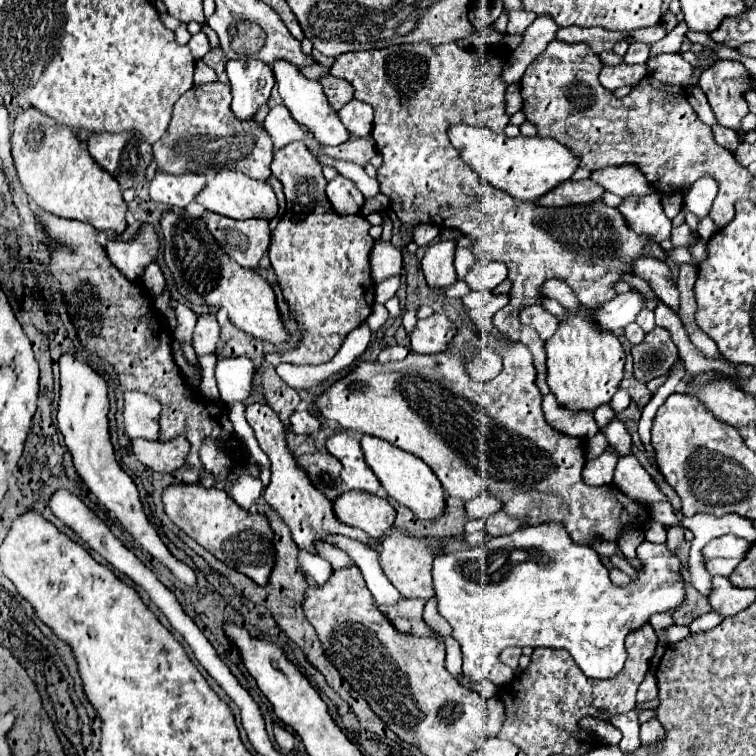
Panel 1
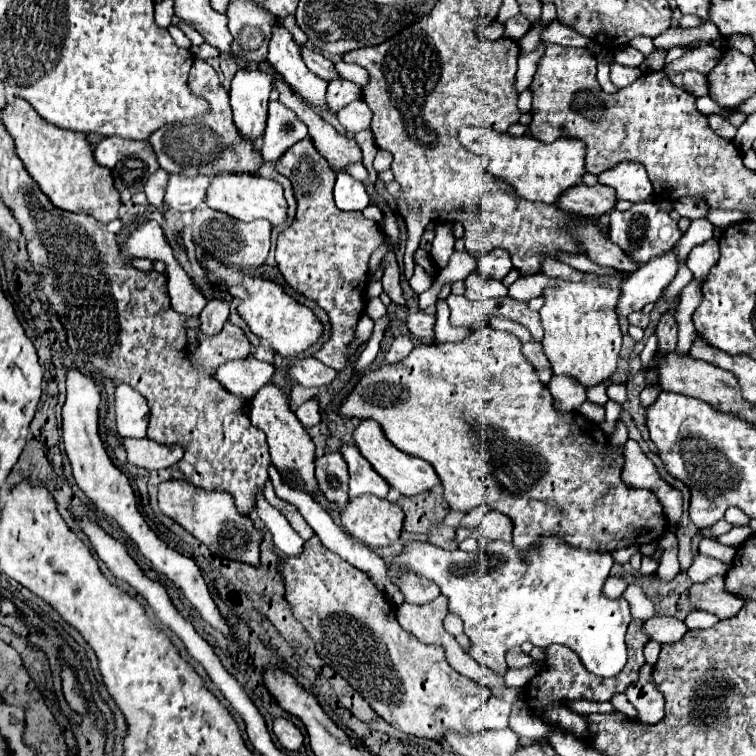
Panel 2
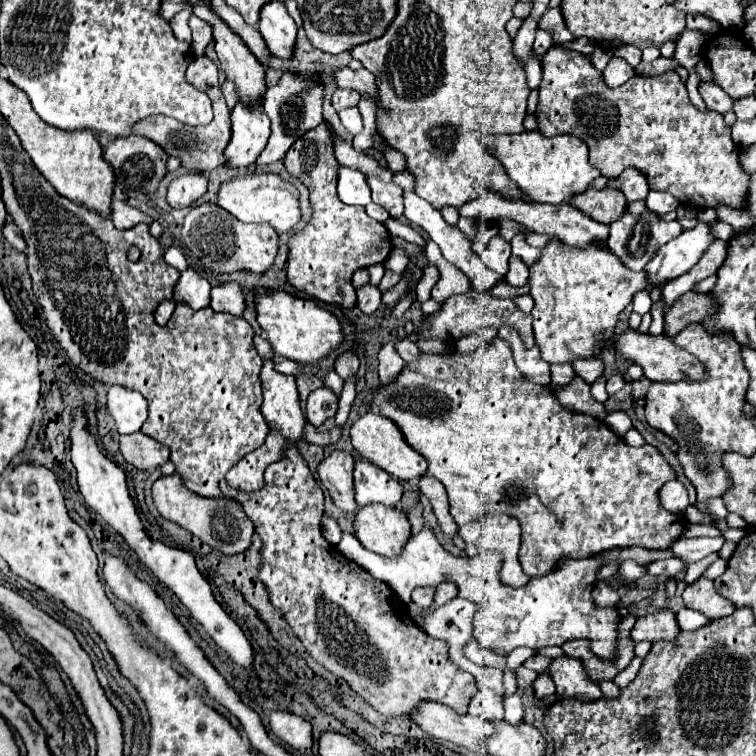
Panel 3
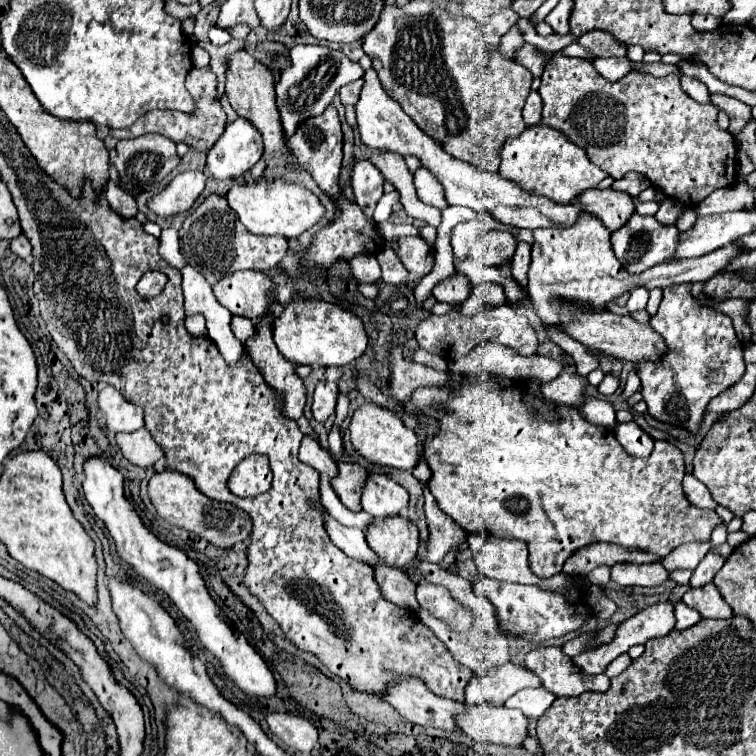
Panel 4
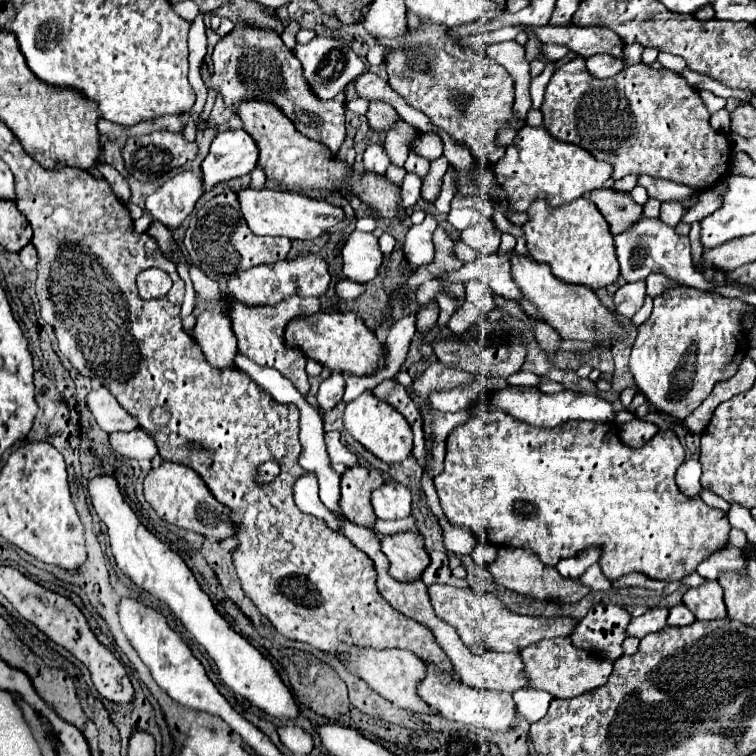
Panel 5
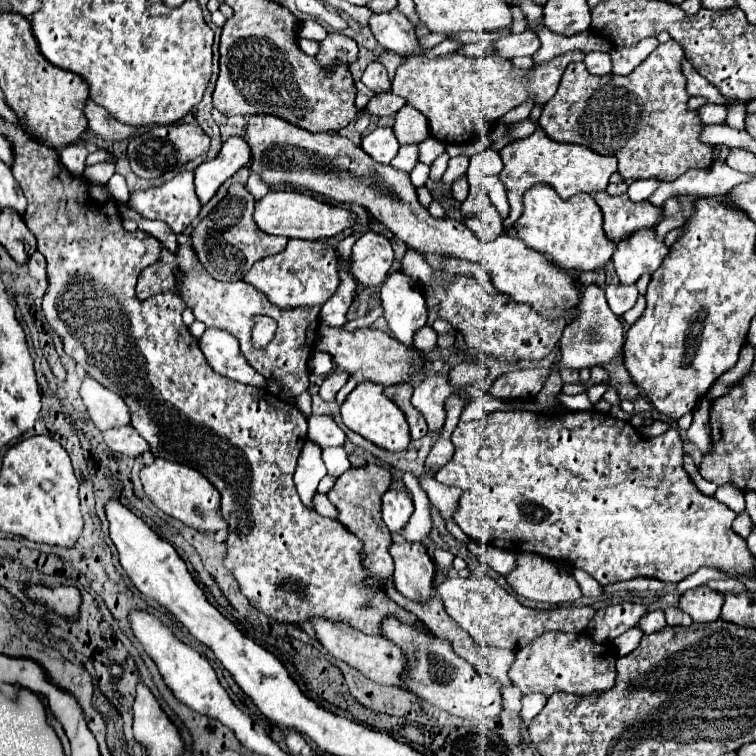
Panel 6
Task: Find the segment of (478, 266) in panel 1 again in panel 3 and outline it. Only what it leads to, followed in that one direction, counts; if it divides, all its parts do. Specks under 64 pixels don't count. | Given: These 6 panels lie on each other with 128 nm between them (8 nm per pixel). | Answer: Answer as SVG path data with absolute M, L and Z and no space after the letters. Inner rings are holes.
M494 236L486 248L486 252L482 254L482 262L498 272L498 274L506 274L508 272L508 258L510 258L510 244L504 242L502 236Z

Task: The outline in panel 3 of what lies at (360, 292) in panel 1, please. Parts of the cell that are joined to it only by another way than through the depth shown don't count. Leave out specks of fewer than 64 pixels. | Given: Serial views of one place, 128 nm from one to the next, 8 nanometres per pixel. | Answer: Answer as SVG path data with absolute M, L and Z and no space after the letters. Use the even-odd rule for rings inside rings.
M320 124L298 138L286 152L284 166L310 190L312 206L310 222L288 240L288 284L326 304L354 308L356 292L352 274L360 268L382 264L388 258L392 250L392 242L388 240L390 234L386 226L370 218L364 208L352 208L336 200L336 176L340 166L336 164L326 124ZM354 352L340 354L336 358L336 362L334 362L334 370L338 372L340 378L348 378L348 376L356 374L358 372L358 358L356 358L356 354Z

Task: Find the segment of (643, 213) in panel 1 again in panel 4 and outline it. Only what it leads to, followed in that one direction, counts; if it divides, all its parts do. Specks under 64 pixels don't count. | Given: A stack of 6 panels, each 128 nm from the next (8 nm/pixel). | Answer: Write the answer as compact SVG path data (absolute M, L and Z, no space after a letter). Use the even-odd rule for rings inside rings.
M634 212L622 228L612 232L612 250L624 264L624 268L628 268L628 272L640 274L660 262L668 262L668 256L672 256L672 248L676 248L678 234L680 232L676 226L664 226L654 216L640 216Z

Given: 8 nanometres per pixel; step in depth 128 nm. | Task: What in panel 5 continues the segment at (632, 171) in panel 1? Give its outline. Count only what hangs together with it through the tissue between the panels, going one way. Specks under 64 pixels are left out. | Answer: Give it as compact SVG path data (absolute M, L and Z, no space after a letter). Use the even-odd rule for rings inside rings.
M628 174L626 178L616 180L614 190L620 190L620 192L630 192L630 190L632 190L636 184L638 184L638 176L636 176L636 174Z

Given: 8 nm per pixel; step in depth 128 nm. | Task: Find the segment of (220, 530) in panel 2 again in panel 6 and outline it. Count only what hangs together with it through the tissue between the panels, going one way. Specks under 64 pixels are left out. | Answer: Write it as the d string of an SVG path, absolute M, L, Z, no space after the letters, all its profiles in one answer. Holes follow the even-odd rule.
M156 458L154 464L144 466L140 472L144 494L160 508L164 514L184 522L186 526L200 530L200 532L218 532L226 528L226 520L220 514L220 494L212 484L194 468L170 462L164 458Z

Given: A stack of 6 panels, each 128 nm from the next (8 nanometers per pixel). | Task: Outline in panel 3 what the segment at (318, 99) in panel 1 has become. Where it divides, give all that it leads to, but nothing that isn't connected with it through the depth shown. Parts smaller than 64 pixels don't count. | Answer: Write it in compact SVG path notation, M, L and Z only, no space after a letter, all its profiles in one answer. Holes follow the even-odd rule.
M268 2L268 6L262 8L258 30L272 56L278 56L280 60L294 58L298 28L290 14L286 12L284 4Z

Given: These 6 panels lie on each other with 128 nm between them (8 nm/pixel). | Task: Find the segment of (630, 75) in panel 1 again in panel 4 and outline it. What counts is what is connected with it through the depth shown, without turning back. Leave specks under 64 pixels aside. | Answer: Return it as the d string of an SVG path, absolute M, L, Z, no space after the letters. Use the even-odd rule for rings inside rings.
M600 58L594 60L594 68L610 82L618 82L632 70L632 62L628 58Z

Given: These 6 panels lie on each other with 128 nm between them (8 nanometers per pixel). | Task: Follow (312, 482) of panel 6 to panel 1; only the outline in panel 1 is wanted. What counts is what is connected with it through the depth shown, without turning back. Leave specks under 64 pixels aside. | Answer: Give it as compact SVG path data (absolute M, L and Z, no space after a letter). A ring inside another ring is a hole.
M548 522L548 524L538 524L538 526L526 526L526 528L520 528L518 532L514 534L508 534L508 536L498 536L498 538L488 538L486 544L482 546L476 546L476 548L466 548L466 550L460 550L460 552L450 552L450 554L440 554L436 556L434 560L434 568L432 568L432 578L434 578L434 596L438 600L436 608L440 612L440 616L444 616L450 626L452 626L452 638L458 640L460 644L460 650L462 650L462 672L464 676L472 678L472 680L490 680L494 684L505 684L514 677L514 670L502 663L498 654L506 648L506 646L532 646L532 648L564 648L572 654L572 658L578 662L580 670L588 676L588 678L612 678L616 676L622 668L624 668L624 660L626 660L626 652L624 652L624 640L630 632L634 630L640 630L644 624L650 622L650 616L656 614L656 612L674 612L678 610L682 604L684 604L684 598L686 598L686 588L684 588L684 578L682 578L682 568L680 564L670 564L672 558L670 558L670 550L668 550L668 558L660 562L660 556L658 556L658 546L656 544L650 544L648 548L644 548L648 544L642 544L642 548L638 550L638 560L642 562L640 570L638 572L638 578L636 580L630 580L628 586L614 586L608 578L608 568L600 562L598 554L584 546L584 544L576 544L572 542L572 538L568 536L564 524L558 524L558 522Z

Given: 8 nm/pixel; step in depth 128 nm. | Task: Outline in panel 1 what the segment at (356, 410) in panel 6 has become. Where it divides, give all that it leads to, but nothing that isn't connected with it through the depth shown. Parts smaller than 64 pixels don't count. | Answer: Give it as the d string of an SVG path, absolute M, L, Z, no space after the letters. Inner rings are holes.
M362 436L360 444L362 444L368 466L378 476L382 488L388 492L390 498L394 498L398 504L410 508L414 512L414 516L418 516L420 520L438 520L444 514L444 508L446 508L444 488L438 482L436 474L420 458L416 458L410 452L404 452L398 446L388 444L386 440L374 438L374 436Z

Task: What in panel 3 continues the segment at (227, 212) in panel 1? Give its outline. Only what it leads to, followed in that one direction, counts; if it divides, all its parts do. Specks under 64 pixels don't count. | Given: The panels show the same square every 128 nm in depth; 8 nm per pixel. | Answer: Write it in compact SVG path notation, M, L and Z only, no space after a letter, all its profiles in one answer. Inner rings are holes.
M250 174L224 182L218 190L218 206L228 210L240 222L268 222L278 234L288 232L300 220L298 190L278 174Z

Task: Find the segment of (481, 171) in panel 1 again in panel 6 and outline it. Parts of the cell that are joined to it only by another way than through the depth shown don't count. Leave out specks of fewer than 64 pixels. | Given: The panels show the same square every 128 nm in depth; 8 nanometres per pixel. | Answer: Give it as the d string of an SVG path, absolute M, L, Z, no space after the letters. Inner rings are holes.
M536 128L528 138L514 140L514 144L508 144L508 148L502 148L500 158L504 162L500 180L506 186L508 202L510 202L510 216L504 220L504 232L514 228L514 222L522 214L522 196L534 184L552 186L562 200L568 200L578 192L596 194L600 190L606 190L608 178L616 172L616 166L618 166L614 156L600 156L584 146L552 142L552 138L548 138L542 128Z

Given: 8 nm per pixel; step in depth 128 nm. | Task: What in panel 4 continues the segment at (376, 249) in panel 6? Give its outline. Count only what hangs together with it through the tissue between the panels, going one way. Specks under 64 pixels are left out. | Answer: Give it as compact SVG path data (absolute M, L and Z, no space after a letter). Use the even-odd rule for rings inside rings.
M358 256L358 258L352 258L348 264L358 282L374 284L381 276L381 268L378 266L376 256Z

